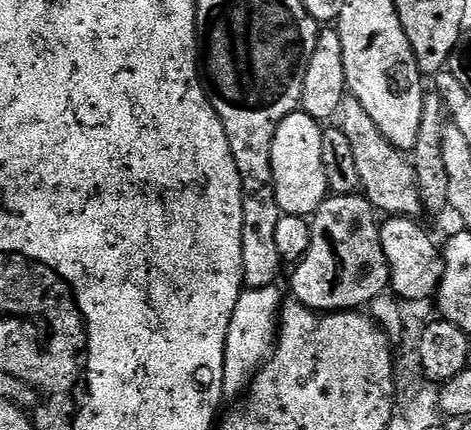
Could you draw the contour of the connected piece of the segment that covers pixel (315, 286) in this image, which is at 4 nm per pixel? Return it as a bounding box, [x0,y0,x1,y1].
[290,194,384,314]

